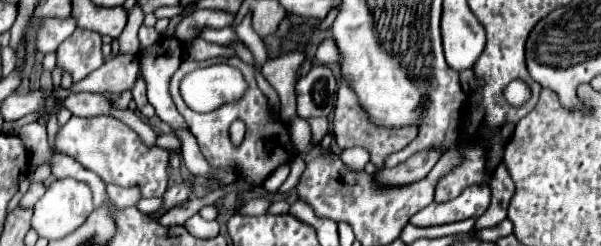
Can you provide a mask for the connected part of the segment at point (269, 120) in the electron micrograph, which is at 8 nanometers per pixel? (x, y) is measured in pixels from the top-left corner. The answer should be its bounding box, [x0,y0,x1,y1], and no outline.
[170,56,292,186]

